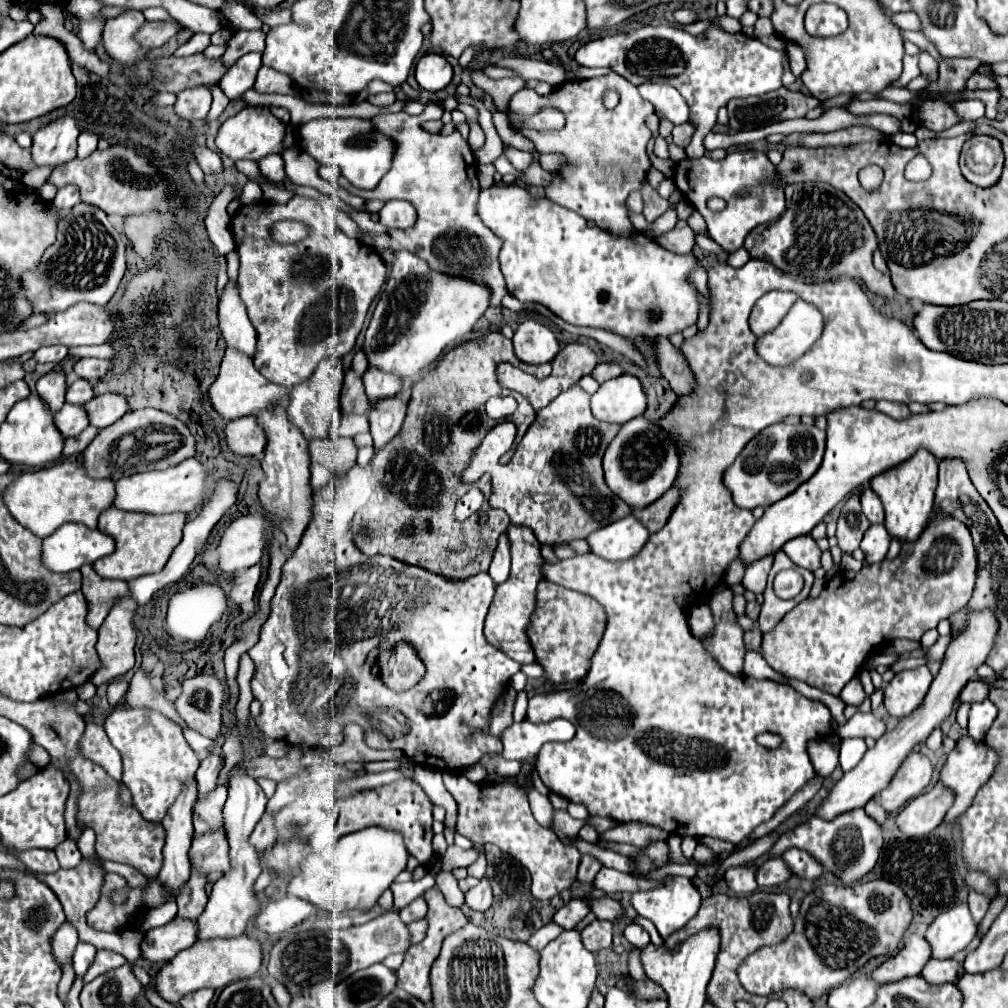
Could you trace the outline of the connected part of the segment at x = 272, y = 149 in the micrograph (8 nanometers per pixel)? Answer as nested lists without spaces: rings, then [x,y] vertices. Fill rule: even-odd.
[[[244,107],[238,115],[234,115],[222,123],[222,127],[218,129],[218,135],[216,135],[216,147],[224,157],[232,159],[234,163],[238,159],[260,161],[272,153],[282,153],[286,149],[284,137],[286,137],[286,125],[280,119],[276,119],[266,109]]]

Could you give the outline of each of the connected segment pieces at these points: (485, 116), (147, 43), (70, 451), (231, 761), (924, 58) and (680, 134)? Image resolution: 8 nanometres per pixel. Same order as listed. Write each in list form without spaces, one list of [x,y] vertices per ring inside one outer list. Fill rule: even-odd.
[[[455,92],[454,97],[458,103],[471,105],[476,103],[476,109],[479,111],[479,124],[486,140],[483,147],[474,152],[474,156],[480,165],[493,163],[502,154],[503,142],[493,125],[491,112],[484,107],[480,100],[473,98],[471,95],[461,96]]]
[[[158,21],[158,23],[146,23],[140,31],[138,31],[138,41],[144,47],[162,47],[168,39],[172,39],[176,33],[180,31],[180,27],[172,21]]]
[[[88,427],[88,429],[84,429],[84,433],[80,433],[80,437],[68,437],[66,441],[64,441],[64,451],[62,451],[62,455],[64,457],[70,457],[70,455],[74,455],[74,453],[82,453],[86,447],[88,447],[88,443],[92,443],[92,439],[98,435],[98,429],[96,427]]]
[[[231,727],[231,729],[226,734],[226,741],[222,746],[223,753],[225,755],[225,765],[221,769],[218,782],[224,787],[229,786],[227,779],[227,774],[232,769],[240,759],[242,759],[242,751],[240,751],[241,739],[239,736],[239,730],[236,727]]]
[[[920,53],[920,71],[928,81],[936,81],[936,77],[938,77],[938,61],[928,53]]]
[[[688,121],[688,123],[684,123],[684,125],[676,125],[674,131],[672,131],[672,141],[674,141],[678,147],[688,147],[694,133],[696,133],[696,125],[694,125],[692,121]]]

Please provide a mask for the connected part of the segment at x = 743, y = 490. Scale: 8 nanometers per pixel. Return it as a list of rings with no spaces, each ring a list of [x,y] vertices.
[[[776,423],[766,427],[760,435],[756,435],[754,439],[748,441],[748,445],[742,449],[742,453],[736,457],[736,461],[726,469],[724,473],[724,485],[730,489],[732,499],[738,507],[744,509],[754,509],[758,505],[768,507],[776,501],[780,501],[782,497],[790,495],[798,485],[802,485],[804,481],[808,481],[816,469],[822,463],[822,455],[824,455],[826,447],[826,432],[818,427],[800,427],[800,425],[784,425],[784,423]]]

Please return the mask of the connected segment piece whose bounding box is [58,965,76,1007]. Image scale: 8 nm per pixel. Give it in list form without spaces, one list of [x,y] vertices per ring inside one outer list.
[[[66,965],[64,971],[62,971],[62,979],[60,979],[60,985],[58,985],[58,993],[60,993],[60,1001],[64,1001],[64,1007],[66,1007],[66,995],[74,983],[74,969],[72,965]]]

